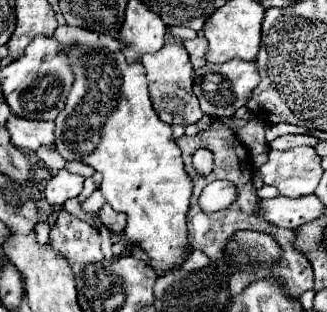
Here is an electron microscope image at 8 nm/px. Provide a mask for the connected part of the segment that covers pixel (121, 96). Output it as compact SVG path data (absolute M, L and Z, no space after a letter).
M60 25L54 31L54 37L74 71L74 85L70 89L68 101L62 113L56 117L56 151L66 161L82 161L102 173L102 193L106 201L114 211L128 215L128 225L124 229L126 239L138 243L148 253L150 265L154 269L166 271L180 265L188 257L186 213L190 207L192 181L186 175L180 149L172 137L172 129L160 121L152 109L144 65L140 61L128 63L122 53L126 45L110 35L100 35L72 25Z

